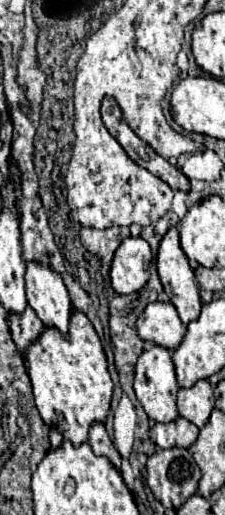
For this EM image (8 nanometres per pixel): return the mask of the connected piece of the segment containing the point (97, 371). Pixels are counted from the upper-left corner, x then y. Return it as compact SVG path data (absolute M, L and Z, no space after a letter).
M74 311L70 317L70 337L62 339L58 329L44 329L44 333L28 347L26 361L28 361L28 375L34 387L34 401L36 409L40 411L44 423L48 427L58 427L64 439L70 439L72 445L88 441L88 429L92 423L106 423L106 417L110 413L110 401L112 401L112 377L108 373L108 363L104 355L104 347L100 337L96 335L92 323L84 313Z

